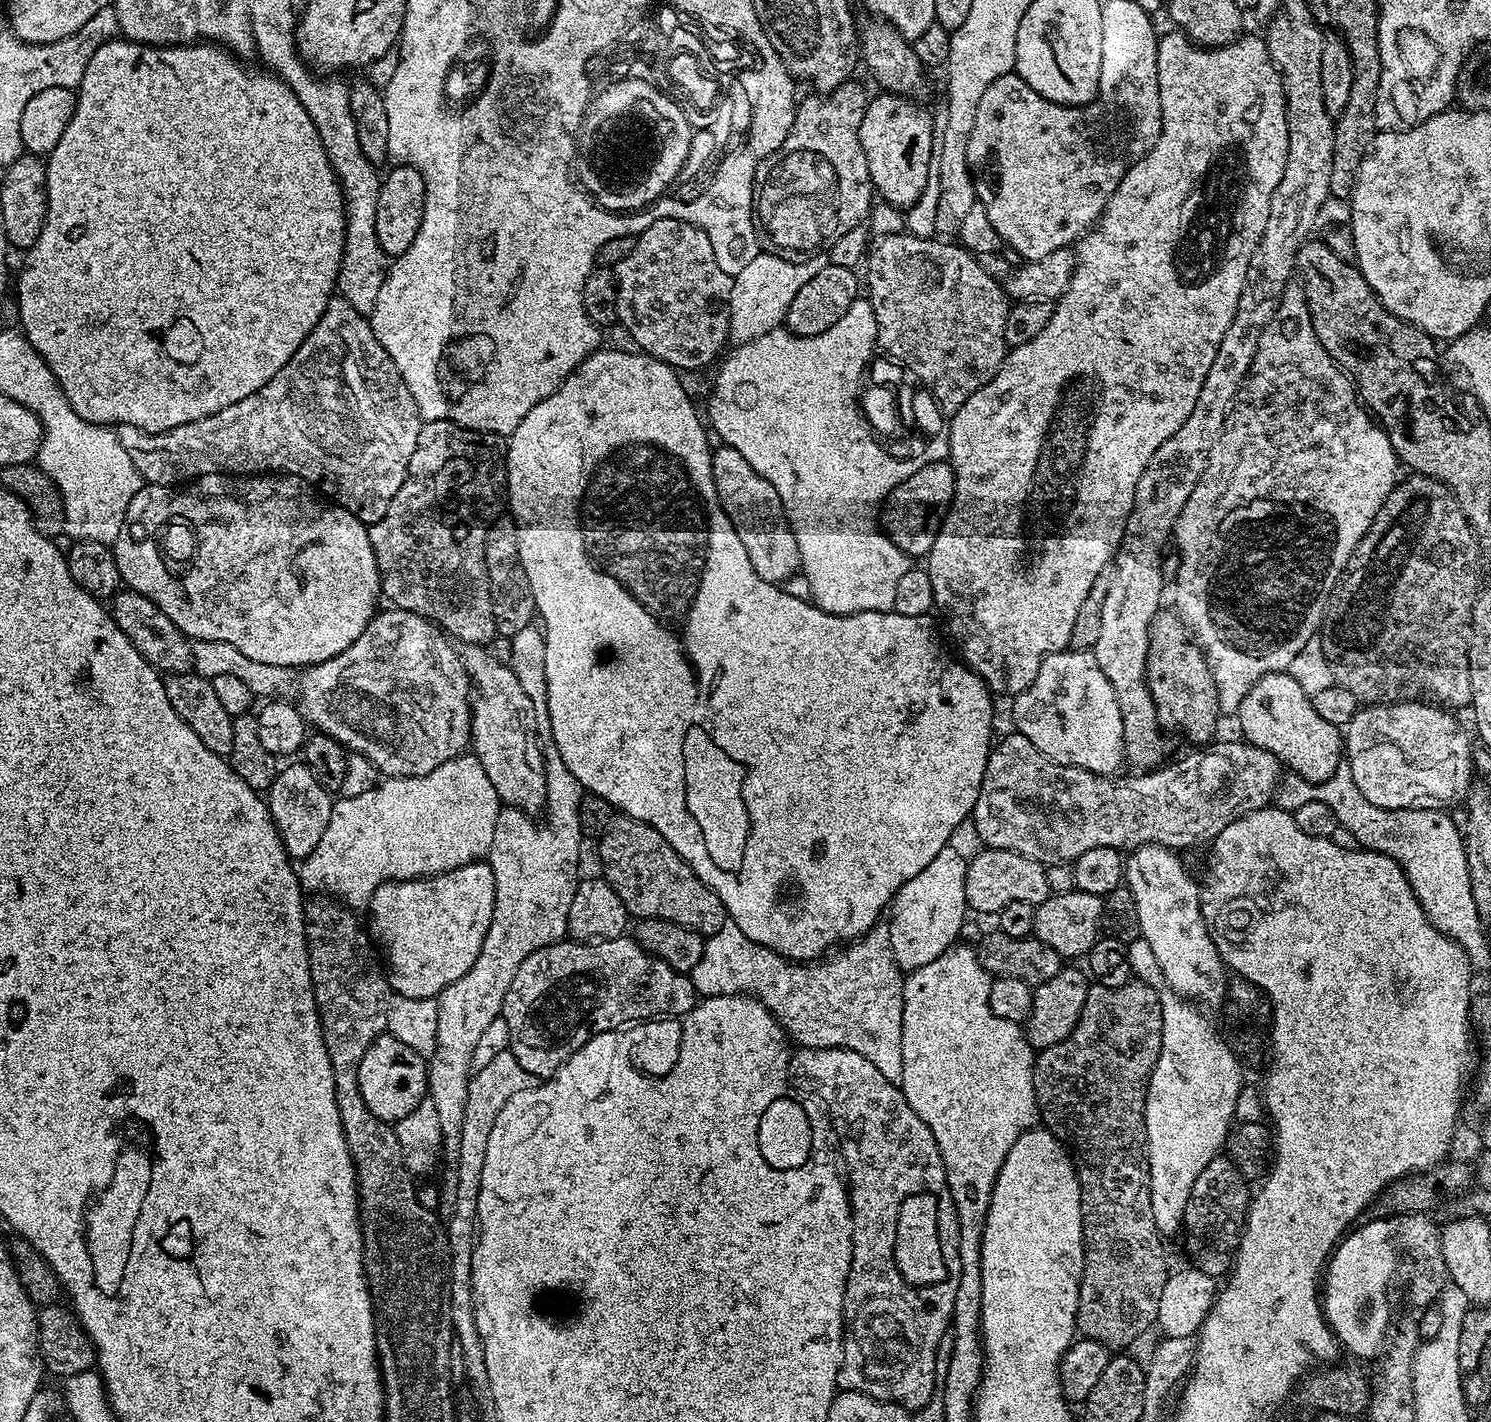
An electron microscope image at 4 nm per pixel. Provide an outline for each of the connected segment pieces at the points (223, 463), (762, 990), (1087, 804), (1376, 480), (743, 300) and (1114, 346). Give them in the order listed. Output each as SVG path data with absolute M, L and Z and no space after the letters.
M334 298L326 306L322 318L318 318L318 326L314 326L314 330L310 330L306 334L306 342L302 342L302 346L298 346L298 350L290 358L290 362L286 362L286 366L282 366L282 370L278 370L278 374L274 374L274 378L270 378L270 382L266 382L266 386L262 386L262 390L254 390L254 394L242 398L242 402L234 402L234 406L226 406L226 410L218 410L218 414L198 418L198 422L186 422L186 426L174 426L174 430L143 432L138 430L138 426L121 424L115 429L115 433L118 442L122 442L122 447L130 457L130 462L134 462L134 470L138 470L140 477L147 483L180 486L185 482L191 482L215 472L225 474L264 474L269 472L299 476L301 480L307 480L313 489L323 493L331 503L339 504L341 508L350 510L350 514L354 514L354 518L369 525L378 522L378 518L382 518L382 514L386 514L386 510L390 510L390 502L394 502L394 494L398 494L408 473L410 454L414 454L414 446L418 446L421 423L422 417L418 406L414 402L402 374L396 369L394 362L378 342L369 317L354 310L354 306L350 306L350 302Z
M729 922L705 939L702 958L690 975L701 997L752 996L772 1011L797 1045L854 1050L866 1062L874 1062L890 1083L899 1085L905 977L896 967L887 923L877 922L866 935L819 960L797 962L746 938Z
M1019 734L1011 735L1012 736L1006 737L1001 744L999 741L999 743L993 747L992 753L988 755L986 774L982 778L982 790L978 794L978 802L972 808L970 824L976 827L977 834L985 840L983 843L987 845L987 847L1017 852L1045 866L1049 864L1066 864L1077 860L1079 856L1086 854L1086 850L1094 850L1094 846L1110 846L1111 848L1121 850L1127 850L1127 848L1129 848L1128 850L1135 850L1139 848L1141 844L1161 844L1164 848L1181 850L1180 848L1192 848L1195 844L1202 843L1203 840L1204 843L1210 842L1222 830L1226 830L1226 826L1230 826L1230 822L1234 822L1238 818L1242 818L1246 814L1250 814L1259 808L1269 807L1269 805L1273 803L1276 795L1276 785L1279 784L1282 779L1282 765L1278 758L1274 758L1274 754L1270 754L1266 750L1262 750L1258 746L1247 743L1240 738L1235 738L1236 740L1217 739L1215 742L1209 742L1197 747L1195 750L1192 750L1189 756L1184 756L1181 760L1174 761L1173 764L1165 763L1155 770L1148 770L1143 774L1136 774L1140 776L1121 775L1119 778L1113 779L1113 777L1099 776L1098 774L1087 772L1081 768L1075 768L1069 764L1054 762L1050 758L1046 758L1046 754L1039 752L1034 746L1034 742L1030 742L1030 738Z
M1289 282L1286 290L1282 290L1282 298L1278 302L1274 318L1270 318L1266 330L1262 330L1262 338L1258 338L1258 350L1254 354L1248 377L1238 390L1222 434L1208 452L1206 470L1194 486L1186 506L1182 506L1174 529L1174 544L1176 540L1177 546L1180 547L1180 569L1176 572L1174 608L1204 651L1218 692L1221 713L1239 713L1242 698L1246 698L1254 682L1271 672L1288 670L1302 646L1306 645L1312 636L1317 635L1324 619L1324 610L1328 607L1328 600L1336 589L1340 575L1347 569L1352 552L1368 535L1368 527L1374 522L1382 502L1386 502L1386 498L1398 483L1396 468L1398 469L1398 461L1394 446L1390 446L1390 438L1364 407L1351 379L1332 361L1330 354L1326 354L1322 342L1318 342L1318 334L1314 334L1314 326L1310 322L1310 310L1303 284Z
M761 252L750 261L738 275L734 276L730 292L730 326L729 337L736 332L756 332L758 337L774 328L781 327L787 319L790 302L802 287L810 282L819 271L831 264L828 252L819 252L807 256L802 262L780 259L776 255Z
M1171 31L1165 36L1163 33L1156 42L1158 98L1162 106L1162 130L1158 142L1130 166L1122 182L1118 182L1118 190L1114 190L1104 213L1075 245L1076 269L1072 281L1066 294L1055 301L1046 330L1042 330L1038 338L1030 338L1030 342L1022 342L1022 346L1011 349L994 378L986 382L986 386L974 390L947 421L947 459L954 470L956 489L950 510L938 530L938 538L934 538L934 546L926 557L930 586L934 586L935 607L938 612L940 608L953 642L960 647L959 659L977 672L989 692L1005 692L1008 698L1019 696L1034 678L1038 678L1038 670L1047 656L1068 648L1070 630L1074 630L1078 610L1082 602L1086 602L1094 578L1113 563L1116 551L1120 549L1142 470L1146 470L1150 458L1154 458L1154 450L1158 450L1158 446L1190 418L1202 382L1206 382L1206 373L1214 363L1214 354L1218 354L1218 345L1226 330L1230 330L1230 322L1234 322L1234 310L1246 286L1250 258L1262 238L1262 230L1266 230L1266 218L1270 218L1270 198L1274 190L1278 190L1278 182L1282 182L1286 170L1290 138L1284 113L1284 83L1270 58L1267 43L1261 37L1259 40L1244 34L1220 48L1205 48L1192 43L1183 32Z

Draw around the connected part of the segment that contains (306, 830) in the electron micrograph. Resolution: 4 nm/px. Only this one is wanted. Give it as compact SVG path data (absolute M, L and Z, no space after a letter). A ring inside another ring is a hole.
M288 762L277 771L271 788L266 793L266 803L276 829L280 831L280 837L284 843L284 849L288 851L293 861L299 862L308 857L318 846L322 833L326 831L326 822L330 822L333 797L310 774L310 770L303 762Z

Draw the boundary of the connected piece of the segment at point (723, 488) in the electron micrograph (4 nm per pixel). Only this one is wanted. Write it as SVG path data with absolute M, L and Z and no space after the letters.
M727 446L712 448L712 477L714 490L718 494L718 502L722 510L730 518L742 546L746 546L746 554L750 557L750 566L754 566L758 578L771 584L783 585L792 575L800 572L800 555L798 540L790 522L784 513L782 498L778 498L778 490L738 454L738 450Z

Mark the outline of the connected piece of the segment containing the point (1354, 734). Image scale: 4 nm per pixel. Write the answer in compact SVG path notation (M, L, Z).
M1423 701L1375 704L1357 709L1354 718L1351 719L1349 724L1345 725L1342 742L1344 745L1344 758L1350 766L1351 777L1354 778L1354 784L1357 786L1359 793L1362 794L1371 805L1378 806L1382 809L1434 809L1439 811L1449 807L1448 804L1454 803L1459 805L1463 803L1474 782L1474 748L1471 748L1469 736L1453 716L1455 715L1451 711L1439 705L1432 705Z

